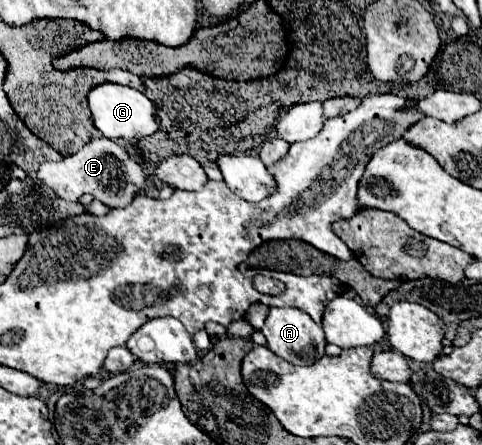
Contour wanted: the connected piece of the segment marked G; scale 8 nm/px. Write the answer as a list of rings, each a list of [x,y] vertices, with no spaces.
[[[102,83],[90,89],[88,107],[92,111],[92,119],[96,129],[108,139],[140,139],[158,131],[156,125],[156,109],[152,101],[142,93],[128,85],[118,83]]]

